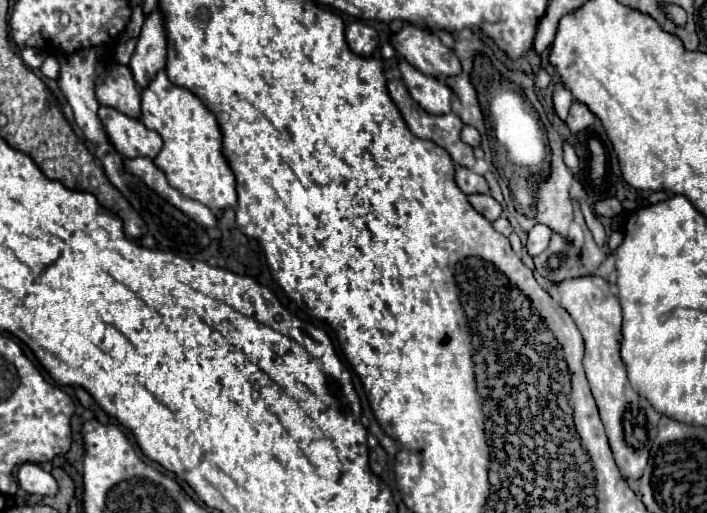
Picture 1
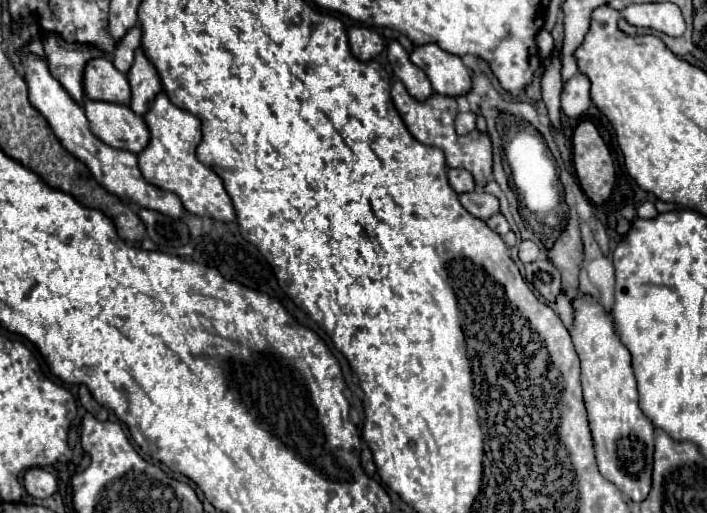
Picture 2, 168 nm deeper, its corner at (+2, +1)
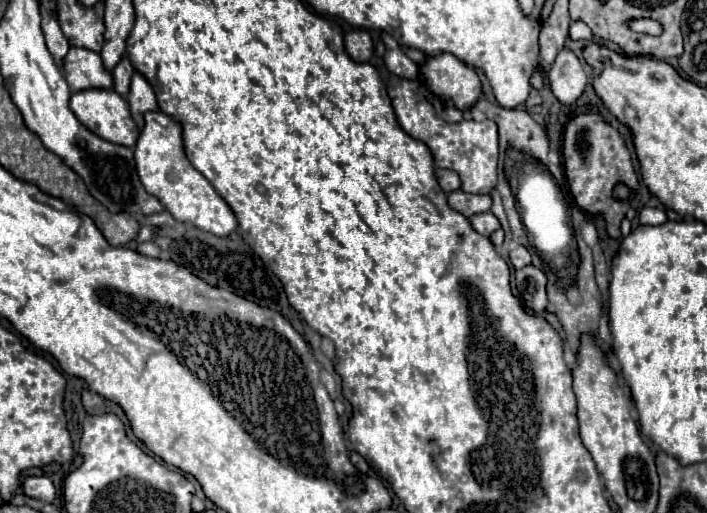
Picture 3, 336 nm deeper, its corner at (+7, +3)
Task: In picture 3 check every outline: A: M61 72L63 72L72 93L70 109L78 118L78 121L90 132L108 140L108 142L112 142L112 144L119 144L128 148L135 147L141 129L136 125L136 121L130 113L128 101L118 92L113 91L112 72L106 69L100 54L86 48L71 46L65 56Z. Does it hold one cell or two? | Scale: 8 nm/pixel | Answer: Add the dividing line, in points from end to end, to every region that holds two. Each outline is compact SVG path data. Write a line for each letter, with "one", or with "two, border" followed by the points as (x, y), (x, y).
A: two, border (112, 90), (91, 88), (72, 93)

